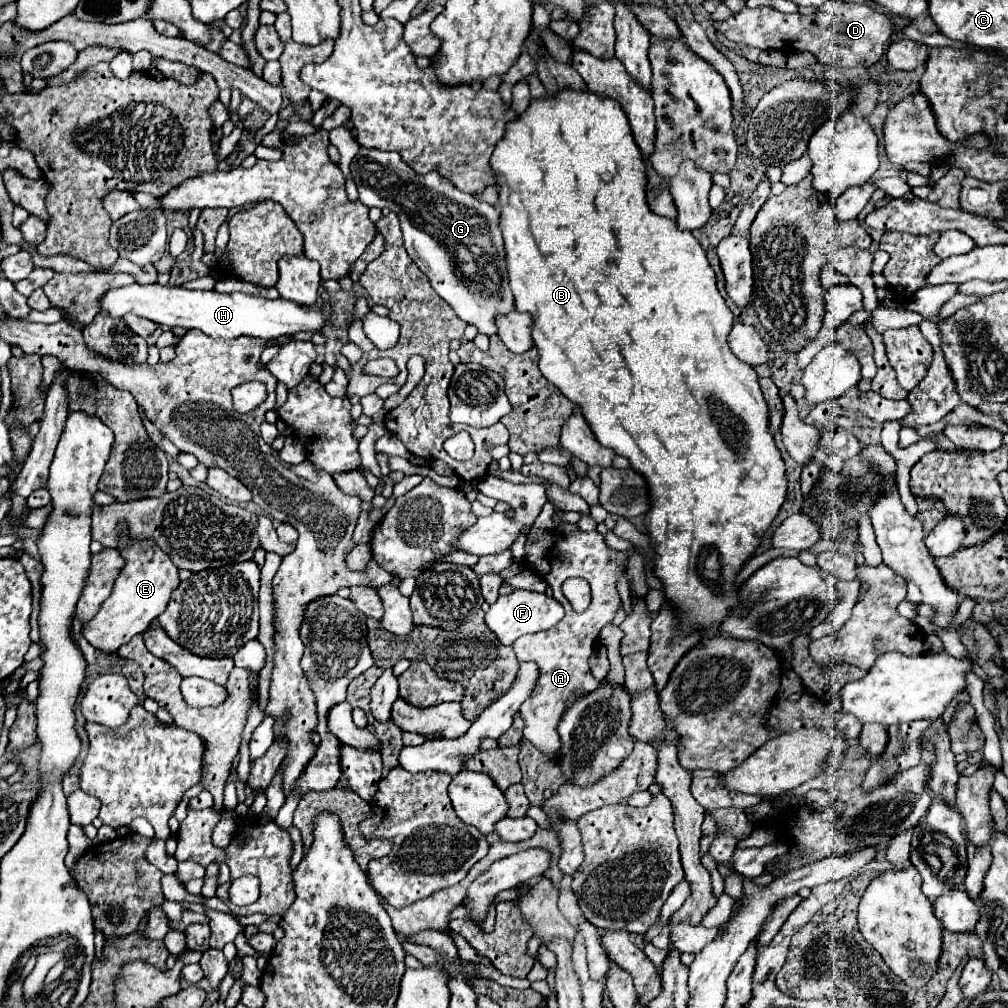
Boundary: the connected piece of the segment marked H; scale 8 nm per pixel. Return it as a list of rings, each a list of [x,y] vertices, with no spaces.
[[[130,284],[124,288],[110,290],[102,298],[102,310],[114,318],[136,314],[160,326],[168,326],[168,328],[176,328],[176,326],[182,326],[186,330],[196,328],[212,338],[232,340],[240,336],[252,336],[252,338],[262,338],[262,340],[276,340],[280,336],[294,336],[296,332],[320,332],[328,326],[348,328],[356,320],[364,320],[364,316],[370,312],[370,306],[364,298],[360,298],[350,312],[322,314],[310,308],[300,308],[296,302],[284,300],[284,298],[268,300],[268,298],[250,296],[244,292],[220,294],[216,290],[202,292],[202,290],[188,290],[184,286],[172,288],[172,286],[160,286],[160,284],[150,284],[150,286]]]

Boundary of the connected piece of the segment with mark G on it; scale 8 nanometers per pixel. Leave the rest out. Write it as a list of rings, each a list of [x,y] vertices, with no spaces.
[[[360,148],[350,164],[350,172],[362,204],[388,208],[398,216],[404,246],[414,264],[428,276],[436,294],[450,304],[460,320],[476,326],[480,334],[494,336],[496,316],[514,310],[498,210],[460,192],[436,172],[416,174],[396,152]]]

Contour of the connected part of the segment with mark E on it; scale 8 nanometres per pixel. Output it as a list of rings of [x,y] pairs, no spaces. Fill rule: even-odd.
[[[152,540],[136,542],[128,548],[120,548],[120,552],[126,558],[126,566],[116,578],[114,590],[104,600],[98,614],[82,628],[82,636],[96,650],[106,652],[106,654],[110,654],[110,646],[122,646],[138,632],[144,632],[150,626],[150,622],[156,620],[164,612],[172,592],[180,584],[178,568]]]

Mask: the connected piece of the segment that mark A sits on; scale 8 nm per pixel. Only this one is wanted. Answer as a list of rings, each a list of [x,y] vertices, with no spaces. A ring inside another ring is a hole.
[[[554,530],[554,532],[544,532],[534,540],[526,542],[526,556],[524,556],[526,566],[534,568],[548,582],[548,586],[554,592],[554,598],[566,610],[566,616],[558,624],[536,634],[520,636],[512,646],[518,660],[532,660],[540,668],[540,678],[536,682],[536,688],[528,696],[528,700],[520,706],[520,714],[526,722],[524,738],[552,760],[560,756],[560,736],[556,730],[560,716],[564,716],[564,712],[576,700],[580,700],[580,696],[586,696],[588,692],[594,692],[598,688],[598,680],[590,674],[588,658],[594,652],[600,630],[614,620],[614,614],[622,604],[616,584],[618,584],[618,576],[626,572],[628,558],[630,552],[610,550],[596,530],[592,532],[574,530],[570,534],[562,534]],[[572,576],[584,578],[592,588],[592,602],[588,610],[582,614],[574,612],[570,602],[562,594],[562,582]]]

